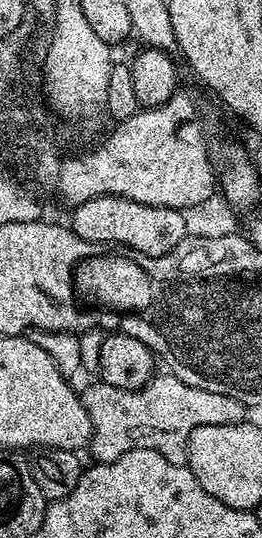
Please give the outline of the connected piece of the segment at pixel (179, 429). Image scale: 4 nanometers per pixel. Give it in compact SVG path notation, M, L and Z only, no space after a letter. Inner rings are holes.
M171 372L162 374L153 377L152 381L147 382L140 390L114 388L110 383L103 380L96 380L93 386L88 386L82 390L84 407L90 416L90 424L92 425L90 451L92 450L93 459L96 462L113 462L126 452L146 448L158 452L162 456L166 456L166 460L182 466L188 461L188 441L190 440L190 432L194 432L194 428L245 421L246 407L234 396L226 396L218 392L206 392L206 388L194 388L175 378Z

